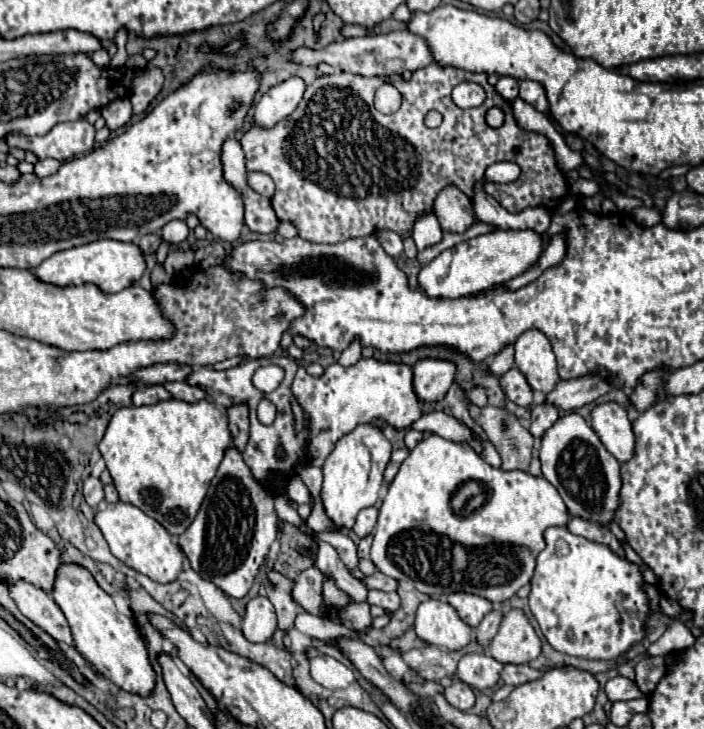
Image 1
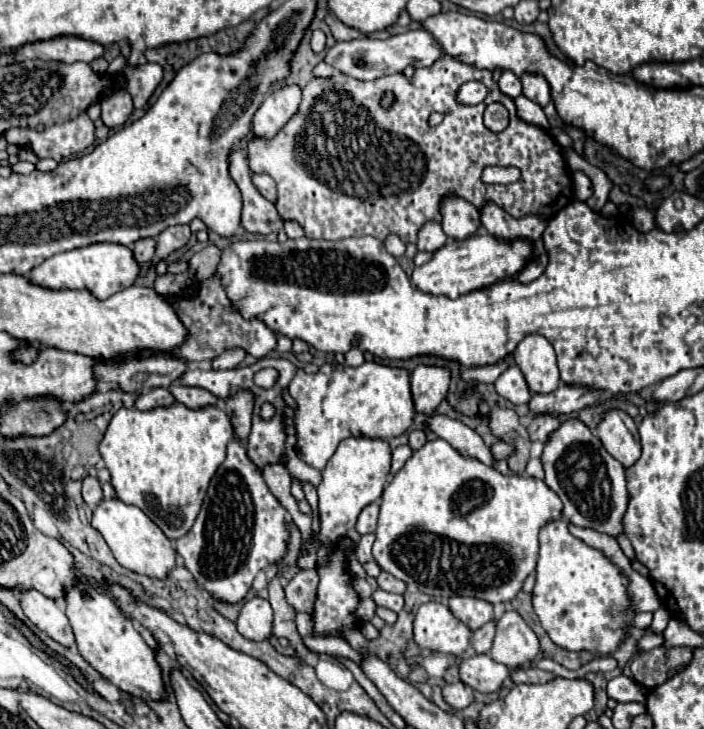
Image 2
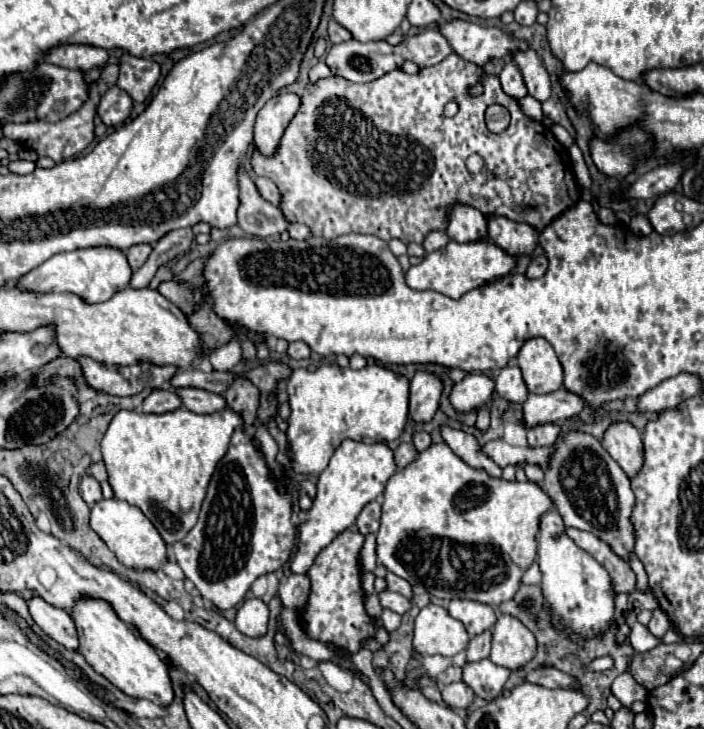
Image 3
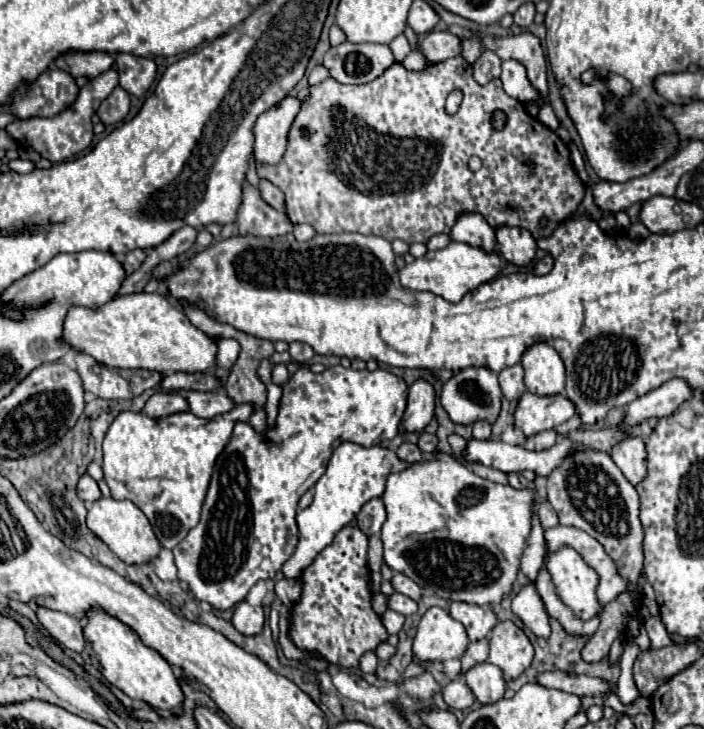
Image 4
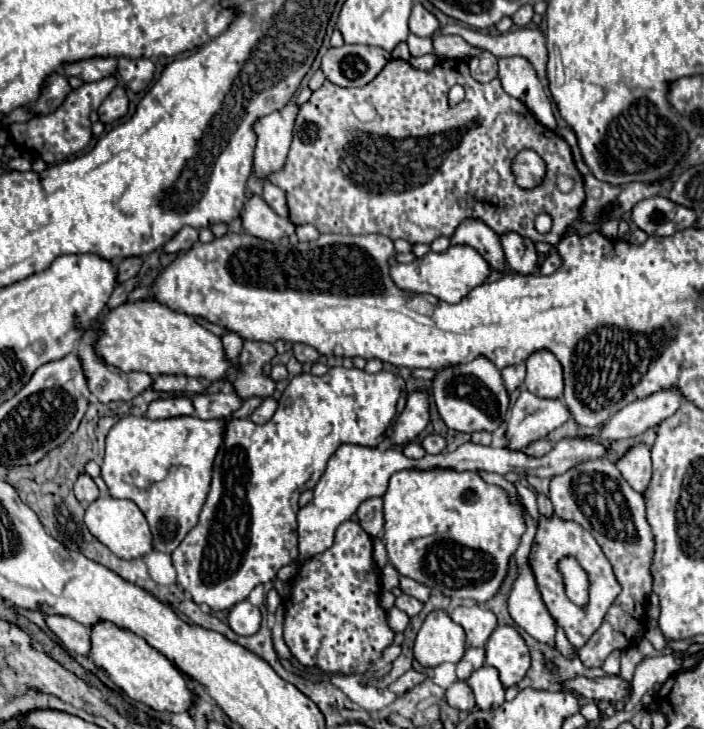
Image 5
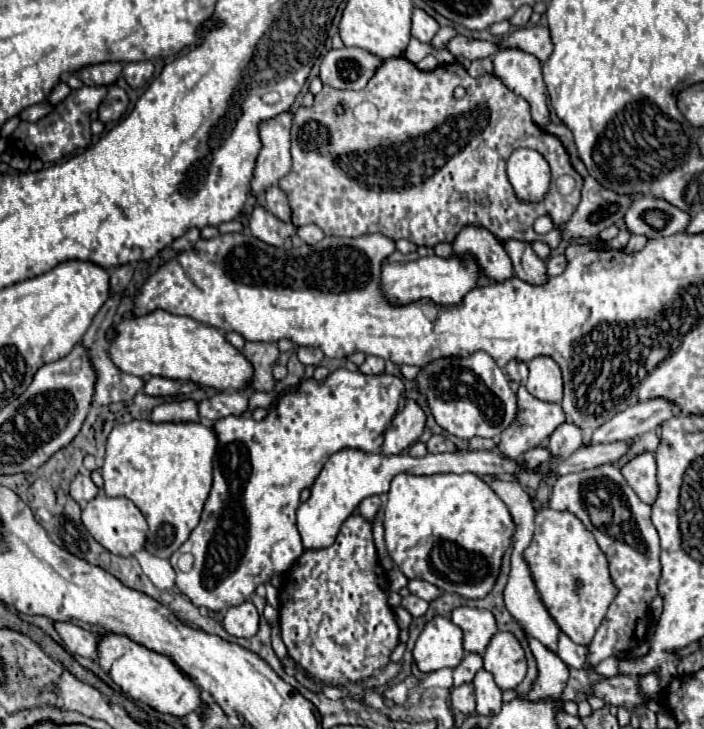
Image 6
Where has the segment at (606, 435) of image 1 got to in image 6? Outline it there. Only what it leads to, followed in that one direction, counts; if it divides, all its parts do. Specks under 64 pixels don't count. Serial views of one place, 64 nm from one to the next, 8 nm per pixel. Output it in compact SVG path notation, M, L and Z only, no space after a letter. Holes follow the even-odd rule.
M642 452L640 456L624 464L622 476L630 484L630 488L640 496L640 500L644 500L646 504L654 502L658 494L658 484L656 484L656 462L652 452Z

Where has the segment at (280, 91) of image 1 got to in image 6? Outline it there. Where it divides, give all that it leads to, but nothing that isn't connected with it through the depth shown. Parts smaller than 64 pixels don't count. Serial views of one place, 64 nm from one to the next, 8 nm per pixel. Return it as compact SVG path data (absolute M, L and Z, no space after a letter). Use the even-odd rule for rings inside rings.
M280 112L260 124L260 154L256 158L252 192L258 194L274 186L290 170L290 128L292 112Z

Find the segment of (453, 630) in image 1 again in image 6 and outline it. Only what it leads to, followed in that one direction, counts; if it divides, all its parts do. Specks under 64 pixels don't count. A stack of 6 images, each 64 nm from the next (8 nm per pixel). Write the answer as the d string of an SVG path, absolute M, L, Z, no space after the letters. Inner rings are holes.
M434 616L430 622L426 622L424 630L420 632L412 654L414 654L414 662L418 664L418 668L422 672L434 672L434 670L440 670L440 668L446 668L446 666L456 668L460 664L460 660L464 658L462 632L446 616Z

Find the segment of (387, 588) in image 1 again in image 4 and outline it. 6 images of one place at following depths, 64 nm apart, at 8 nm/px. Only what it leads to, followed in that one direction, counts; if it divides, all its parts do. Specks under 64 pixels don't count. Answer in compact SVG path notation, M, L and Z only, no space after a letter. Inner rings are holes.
M392 574L392 588L412 600L420 600L420 586L404 574Z

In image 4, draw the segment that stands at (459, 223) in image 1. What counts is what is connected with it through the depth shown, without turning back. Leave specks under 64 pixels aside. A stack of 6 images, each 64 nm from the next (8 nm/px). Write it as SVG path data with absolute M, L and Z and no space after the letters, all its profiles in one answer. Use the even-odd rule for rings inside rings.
M476 212L460 216L460 220L456 220L456 224L452 226L450 238L456 242L466 242L470 246L478 246L486 252L492 252L496 248L494 228L484 220L484 216Z

